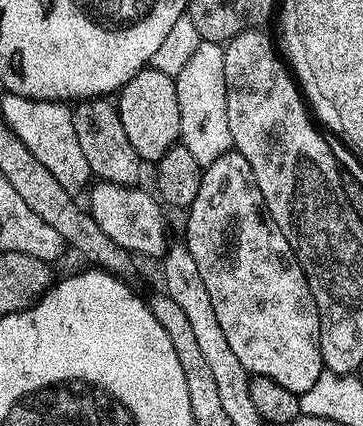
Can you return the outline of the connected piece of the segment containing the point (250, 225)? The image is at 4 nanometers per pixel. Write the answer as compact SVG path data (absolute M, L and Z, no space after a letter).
M231 150L216 158L216 162L205 165L200 194L196 194L196 202L192 202L185 216L185 246L192 258L196 258L200 278L204 278L204 287L212 297L216 319L224 330L224 338L228 338L228 346L236 350L240 366L255 376L280 382L284 390L299 394L309 390L324 371L318 345L320 314L304 278L304 270L292 246L288 246L288 238L280 234L280 226L276 226L276 222L272 222L272 214L268 214L264 194L260 194L260 186L256 186L248 161Z

